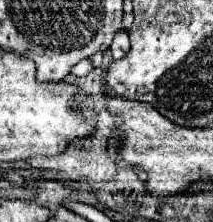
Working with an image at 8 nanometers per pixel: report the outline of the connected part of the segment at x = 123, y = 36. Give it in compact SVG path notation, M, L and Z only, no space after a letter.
M124 28L120 32L116 32L116 36L112 40L112 46L110 46L110 52L112 52L112 58L114 60L120 60L120 58L124 58L128 54L128 50L130 50L128 32L130 30L124 30Z

